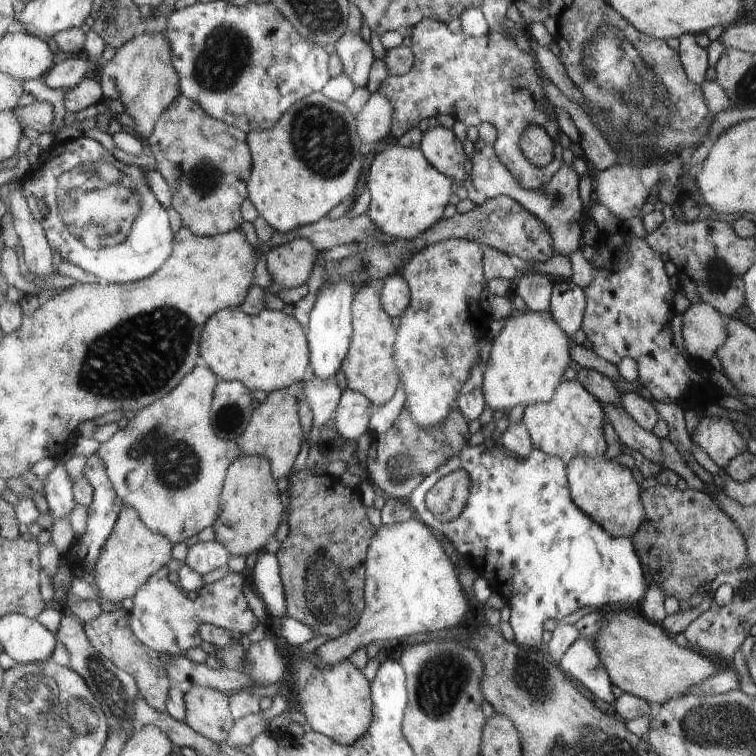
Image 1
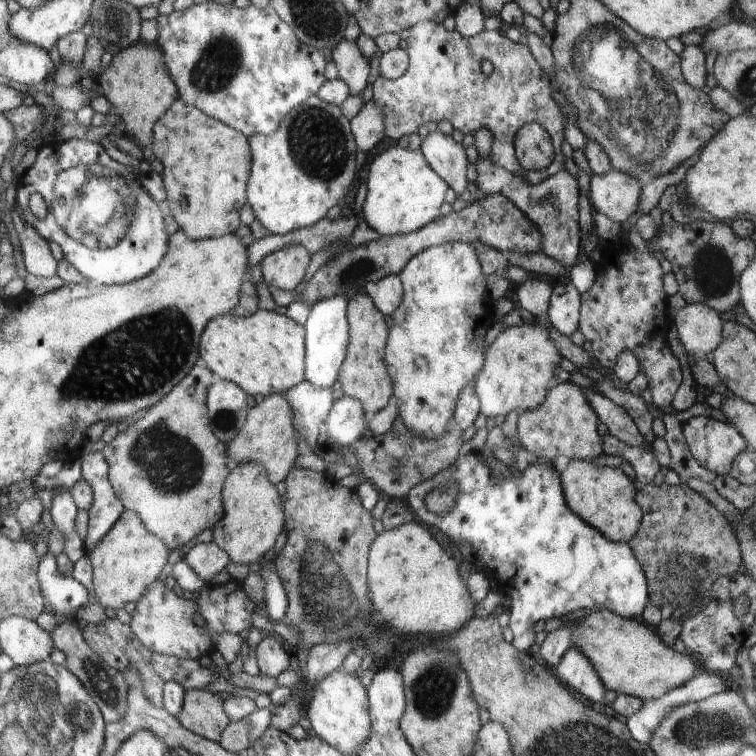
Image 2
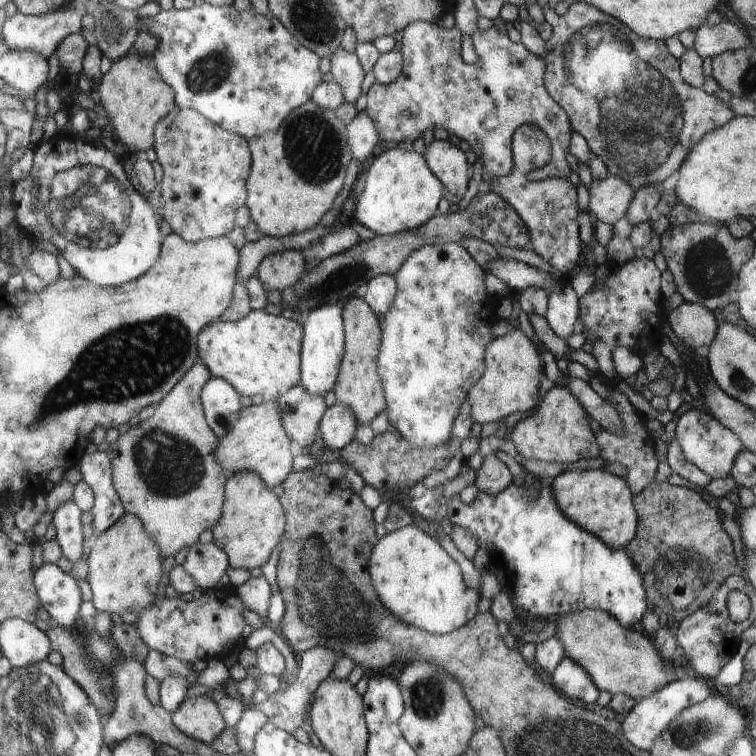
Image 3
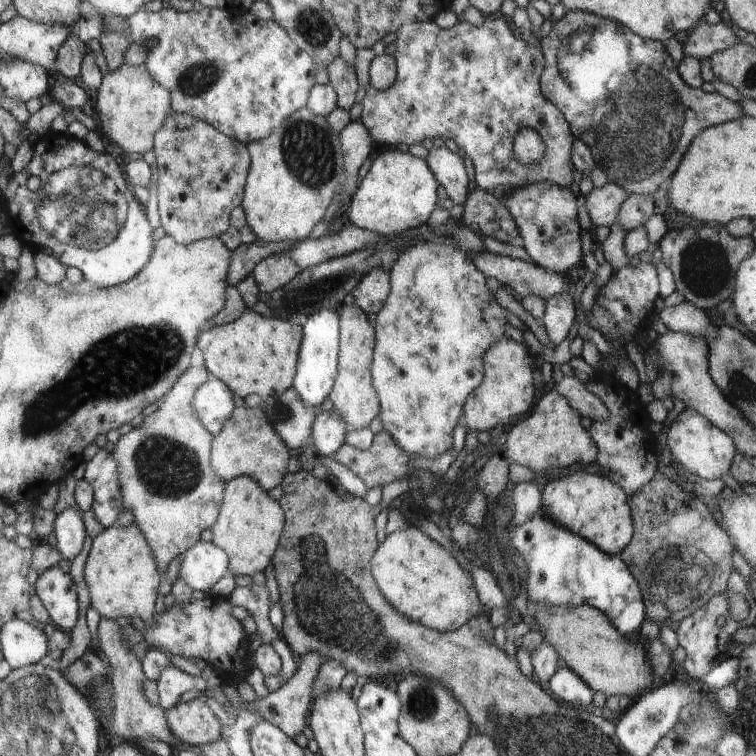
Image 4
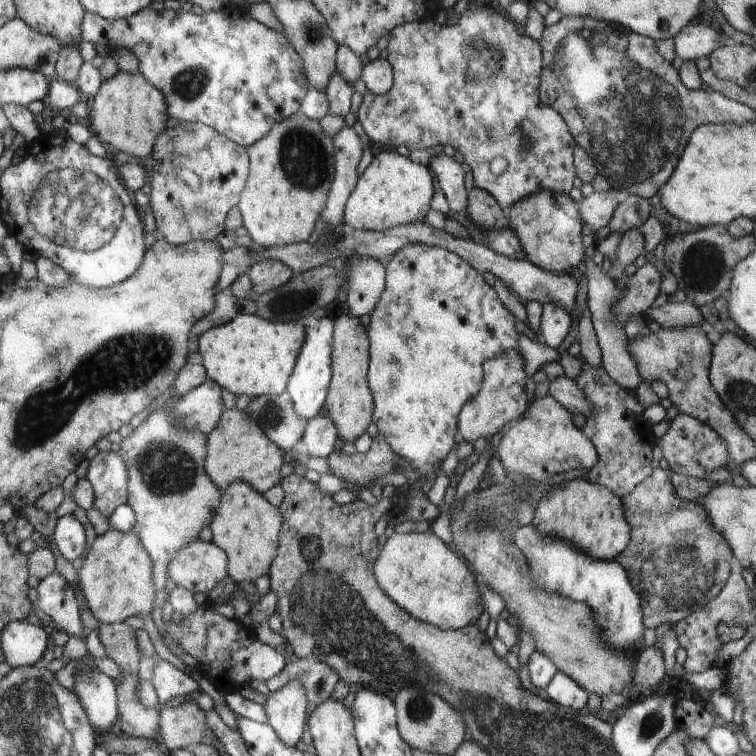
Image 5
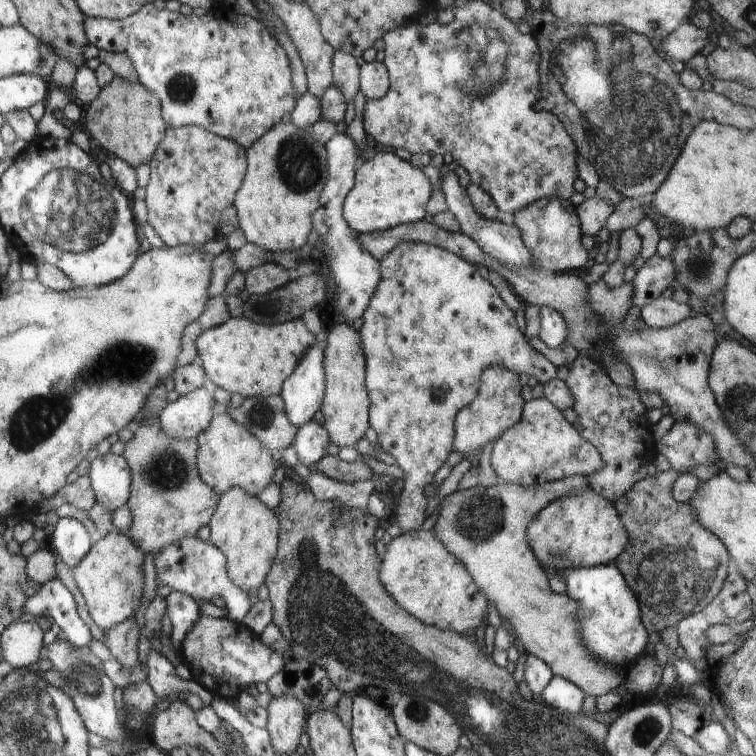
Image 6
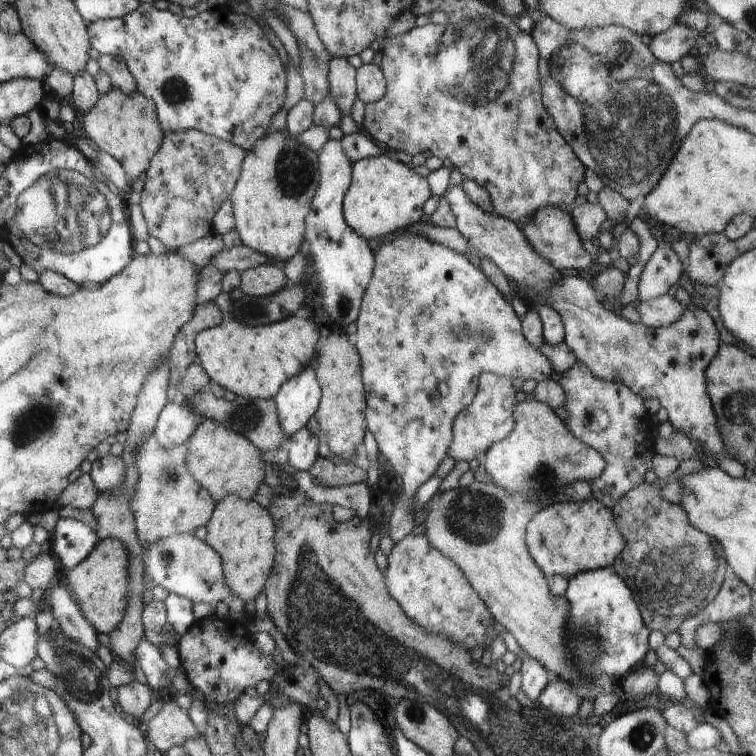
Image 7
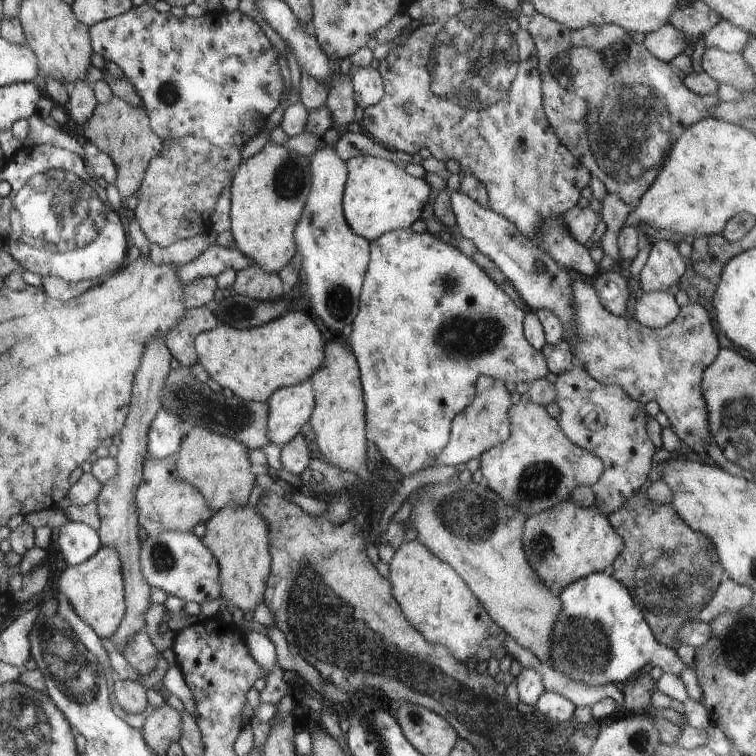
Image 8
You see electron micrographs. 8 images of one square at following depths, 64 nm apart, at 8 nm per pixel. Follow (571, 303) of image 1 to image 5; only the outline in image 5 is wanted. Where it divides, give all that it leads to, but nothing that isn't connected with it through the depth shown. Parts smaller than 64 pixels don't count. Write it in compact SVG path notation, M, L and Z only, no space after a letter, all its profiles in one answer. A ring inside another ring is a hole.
M544 304L537 333L542 336L545 344L556 350L569 342L572 335L572 320L571 312L568 310L556 304Z

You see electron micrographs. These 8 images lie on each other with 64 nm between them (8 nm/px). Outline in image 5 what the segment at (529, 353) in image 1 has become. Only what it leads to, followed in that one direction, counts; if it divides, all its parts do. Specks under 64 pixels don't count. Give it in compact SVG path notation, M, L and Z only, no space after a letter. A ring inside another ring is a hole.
M514 352L502 354L498 358L490 358L484 365L484 384L480 392L469 402L466 402L458 415L457 434L462 436L463 442L475 442L478 438L490 441L504 424L520 420L526 412L526 398L524 396L524 358L514 358Z

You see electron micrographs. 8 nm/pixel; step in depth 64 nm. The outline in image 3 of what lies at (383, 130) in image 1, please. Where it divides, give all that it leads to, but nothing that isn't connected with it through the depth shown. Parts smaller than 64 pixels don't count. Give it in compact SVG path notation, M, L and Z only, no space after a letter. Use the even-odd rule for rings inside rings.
M362 110L352 122L346 125L346 134L349 135L349 141L346 144L350 146L352 158L364 165L364 161L380 140L376 122L372 122L372 118L366 114L366 110Z

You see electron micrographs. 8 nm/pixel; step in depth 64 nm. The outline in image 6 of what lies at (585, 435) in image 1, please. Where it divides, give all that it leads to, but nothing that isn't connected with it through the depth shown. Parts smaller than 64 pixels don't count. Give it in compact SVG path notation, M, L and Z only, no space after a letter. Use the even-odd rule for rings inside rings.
M529 397L522 414L525 416L516 425L494 441L491 466L498 479L540 490L548 482L570 476L593 476L604 466L597 447L582 438L577 428L564 418L554 403L548 402L548 398Z

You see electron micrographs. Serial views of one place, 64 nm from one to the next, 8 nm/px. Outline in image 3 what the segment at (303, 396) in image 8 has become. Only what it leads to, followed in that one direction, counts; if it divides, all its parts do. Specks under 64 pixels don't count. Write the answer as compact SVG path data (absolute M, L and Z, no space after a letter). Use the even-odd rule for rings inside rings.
M335 301L334 304L322 304L311 310L304 318L302 326L305 326L305 341L302 342L301 350L301 386L304 386L312 396L324 396L337 384L338 366L340 360L345 356L345 318L340 316L340 305L342 302Z

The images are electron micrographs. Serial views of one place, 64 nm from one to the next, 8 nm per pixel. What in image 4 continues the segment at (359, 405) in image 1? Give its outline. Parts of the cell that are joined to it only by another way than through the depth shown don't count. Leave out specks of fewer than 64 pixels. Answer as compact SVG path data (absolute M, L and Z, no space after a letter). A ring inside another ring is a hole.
M321 411L314 420L312 438L309 445L314 446L314 452L320 456L332 456L345 443L348 433L346 422L334 412Z

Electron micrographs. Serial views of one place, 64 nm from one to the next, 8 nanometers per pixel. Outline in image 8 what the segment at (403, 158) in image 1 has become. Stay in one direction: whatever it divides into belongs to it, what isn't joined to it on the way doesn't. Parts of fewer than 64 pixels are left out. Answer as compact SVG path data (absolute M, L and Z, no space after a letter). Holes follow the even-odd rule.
M358 156L345 160L349 170L349 180L345 184L344 211L346 222L354 234L370 242L394 228L410 228L430 198L430 186L424 178L408 174L404 167L384 158Z

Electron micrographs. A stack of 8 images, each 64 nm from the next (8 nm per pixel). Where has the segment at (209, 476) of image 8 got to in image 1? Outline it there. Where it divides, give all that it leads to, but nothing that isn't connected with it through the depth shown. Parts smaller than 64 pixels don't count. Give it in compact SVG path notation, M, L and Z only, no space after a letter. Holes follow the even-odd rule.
M284 388L268 393L264 402L260 403L258 408L253 409L250 422L242 433L242 444L239 445L241 454L244 456L248 454L268 458L268 462L273 468L274 478L282 478L292 470L296 454L300 450L300 444L302 444L296 400L294 400L294 396L288 394L288 389Z

